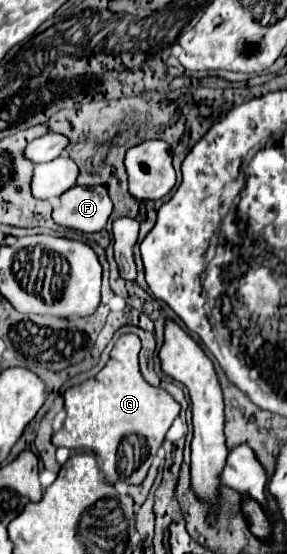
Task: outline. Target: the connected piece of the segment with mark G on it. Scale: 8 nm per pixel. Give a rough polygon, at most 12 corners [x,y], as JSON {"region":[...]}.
{"region":[[123,334],[65,392],[55,446],[91,450],[113,484],[145,480],[173,396],[143,380]]}

